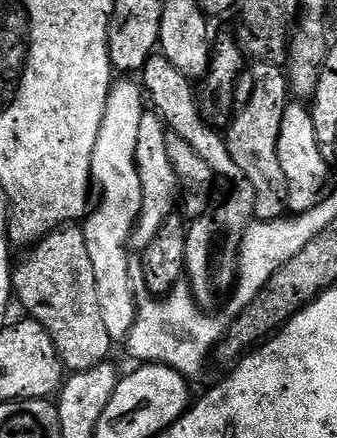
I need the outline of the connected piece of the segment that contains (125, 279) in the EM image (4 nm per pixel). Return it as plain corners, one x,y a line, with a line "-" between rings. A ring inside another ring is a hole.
121,78
114,83
113,88
109,92
109,97
107,98
107,110
103,114
103,122
99,126
99,138
95,142
95,154
91,158
91,174
93,179
91,181
91,207
88,209
87,215
83,220
83,231
85,237
87,238
87,250
89,251
91,257
91,267
95,270
95,287
99,289
99,307
103,309
103,322
107,329
107,334
111,334
111,338
114,342
125,342
128,341
131,330
135,326
137,321
137,305
139,303
137,299
137,294
133,290
133,283
131,282
131,261
129,261
129,254
126,251
129,248
129,241
133,231
133,225
137,213
139,211
138,205
141,202
141,179
139,178
139,170
137,169
137,159
135,158
135,142
139,138
139,122
144,118
147,111
147,100
143,95
143,88
140,83
134,82
132,84
132,79

